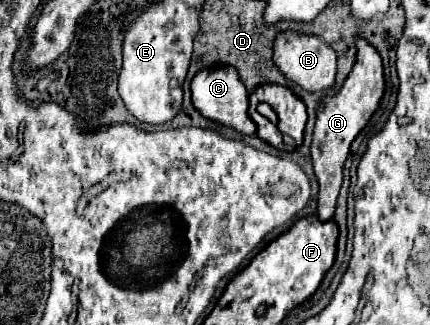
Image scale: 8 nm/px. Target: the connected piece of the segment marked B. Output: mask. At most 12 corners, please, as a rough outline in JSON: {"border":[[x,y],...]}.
{"border":[[279,32],[273,62],[305,90],[331,88],[337,60],[315,34]]}

